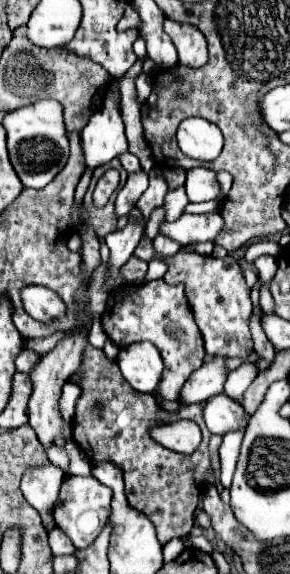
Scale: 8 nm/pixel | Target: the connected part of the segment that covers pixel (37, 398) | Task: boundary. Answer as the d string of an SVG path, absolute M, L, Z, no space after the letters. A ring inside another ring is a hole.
M73 334L69 338L65 338L61 344L57 344L57 348L53 348L49 354L41 356L39 362L31 368L29 376L31 376L31 384L33 384L33 394L29 398L29 424L35 430L39 442L43 446L53 444L53 438L63 432L65 438L71 438L71 424L67 424L61 414L59 414L59 396L61 396L61 388L67 382L67 378L79 368L81 364L81 352L85 346L85 338L81 334Z

